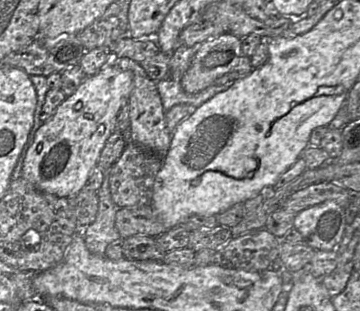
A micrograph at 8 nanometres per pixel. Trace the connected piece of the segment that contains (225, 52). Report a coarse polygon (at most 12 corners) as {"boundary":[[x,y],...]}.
{"boundary":[[224,33],[197,46],[180,82],[197,93],[229,73],[242,39]]}

